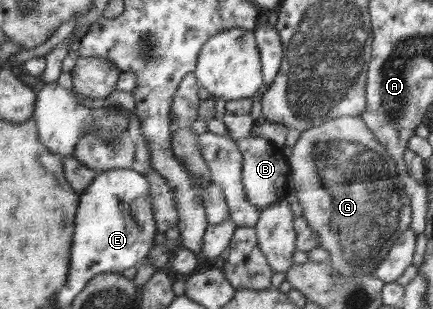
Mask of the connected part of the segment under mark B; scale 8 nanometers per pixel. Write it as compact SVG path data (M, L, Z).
M249 135L234 142L243 156L241 181L247 201L263 209L284 199L287 194L288 162L286 162L286 156L282 156L282 146L276 148L272 141L256 135Z

